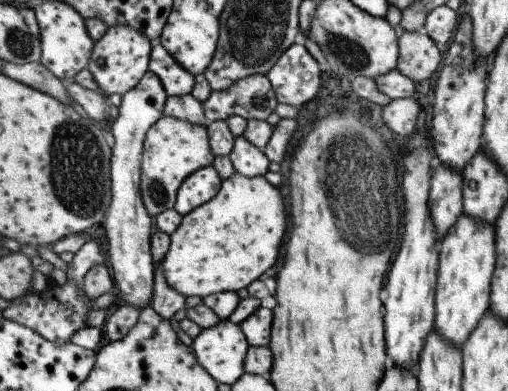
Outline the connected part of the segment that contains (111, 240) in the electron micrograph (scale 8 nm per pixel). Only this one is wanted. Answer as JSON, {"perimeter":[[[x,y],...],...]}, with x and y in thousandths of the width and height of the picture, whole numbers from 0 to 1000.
{"perimeter":[[[293,179],[266,228],[240,251],[234,299],[220,320],[224,348],[220,509],[215,550],[205,575],[213,616],[213,662],[230,739],[246,777],[278,793],[293,780],[305,754],[305,665],[297,657],[297,601],[303,598],[301,563],[280,501],[280,402],[287,379],[291,335],[325,294],[331,230],[317,199]]]}

